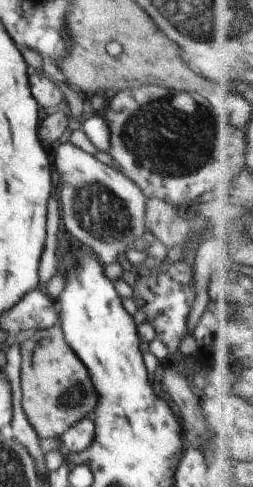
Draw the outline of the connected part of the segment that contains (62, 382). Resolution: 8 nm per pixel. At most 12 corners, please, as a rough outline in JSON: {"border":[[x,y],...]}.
{"border":[[59,322],[21,344],[21,408],[60,438],[99,397]]}

